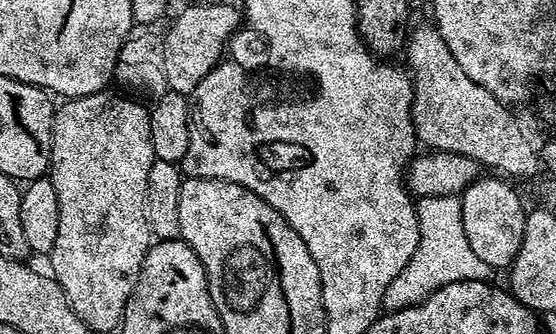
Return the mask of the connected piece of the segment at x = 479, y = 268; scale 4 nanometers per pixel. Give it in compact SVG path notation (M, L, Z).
M421 196L416 200L418 214L418 250L414 258L392 282L384 297L390 305L406 304L410 300L424 300L434 290L459 280L488 280L490 270L466 242L466 230L462 230L462 206L460 196Z

